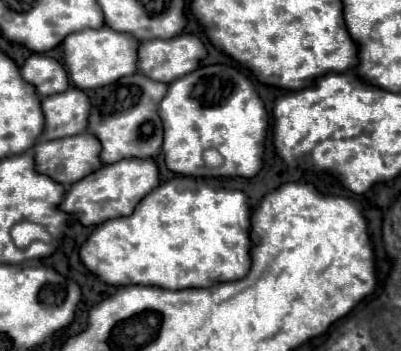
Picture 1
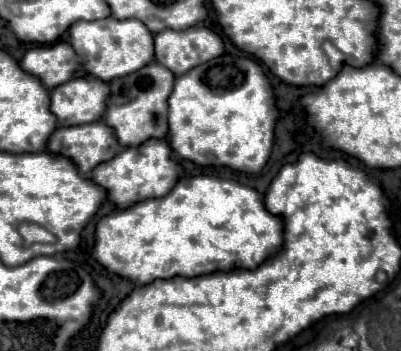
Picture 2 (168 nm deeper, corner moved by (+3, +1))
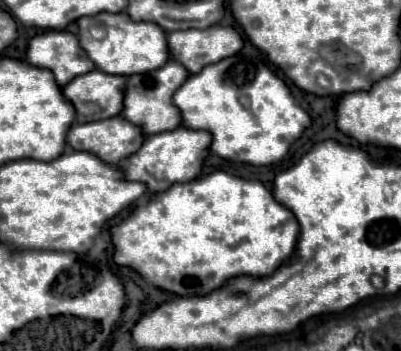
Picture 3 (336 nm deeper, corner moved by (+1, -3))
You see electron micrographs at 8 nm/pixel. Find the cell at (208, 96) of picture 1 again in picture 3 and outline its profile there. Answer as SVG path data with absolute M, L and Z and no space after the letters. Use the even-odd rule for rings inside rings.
M242 54L230 56L226 60L220 60L216 64L210 64L204 68L204 72L188 76L188 80L176 90L174 94L174 106L182 114L182 126L190 130L204 130L212 134L210 152L232 162L244 162L252 166L268 166L284 158L290 144L304 132L306 126L310 126L310 116L296 104L292 98L288 86L282 78L278 78L264 60L260 58L244 58ZM246 96L250 100L250 106L242 106L240 98Z

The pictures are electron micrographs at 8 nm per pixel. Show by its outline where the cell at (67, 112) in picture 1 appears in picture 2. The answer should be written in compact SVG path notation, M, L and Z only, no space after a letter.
M80 76L56 86L50 92L50 108L58 116L58 126L88 124L104 116L108 96L108 82L92 76Z

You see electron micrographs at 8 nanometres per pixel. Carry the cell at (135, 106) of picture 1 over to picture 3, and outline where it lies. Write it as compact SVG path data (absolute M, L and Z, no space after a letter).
M168 60L162 68L156 68L146 74L134 74L126 78L126 94L124 94L124 110L122 118L138 126L146 136L176 130L180 126L180 112L172 104L172 94L182 86L182 82L188 78L186 68L182 64Z

